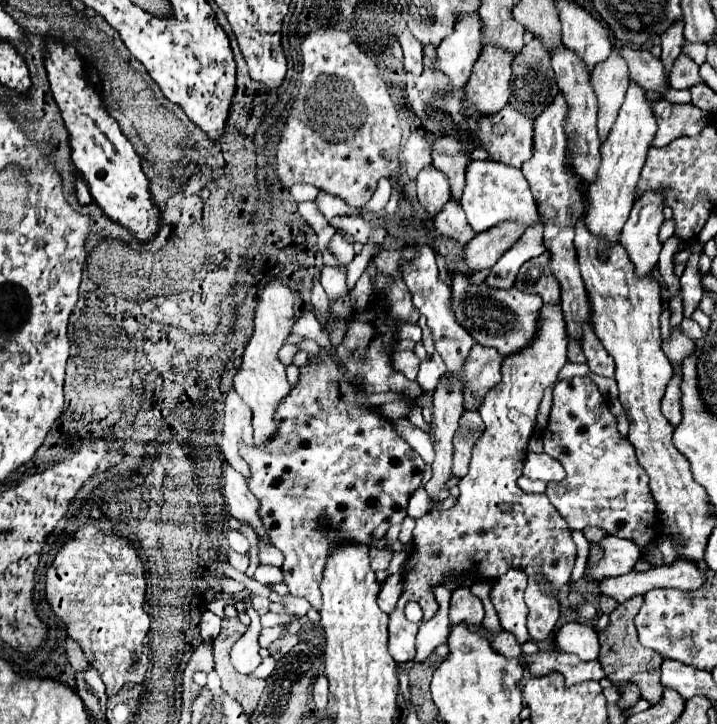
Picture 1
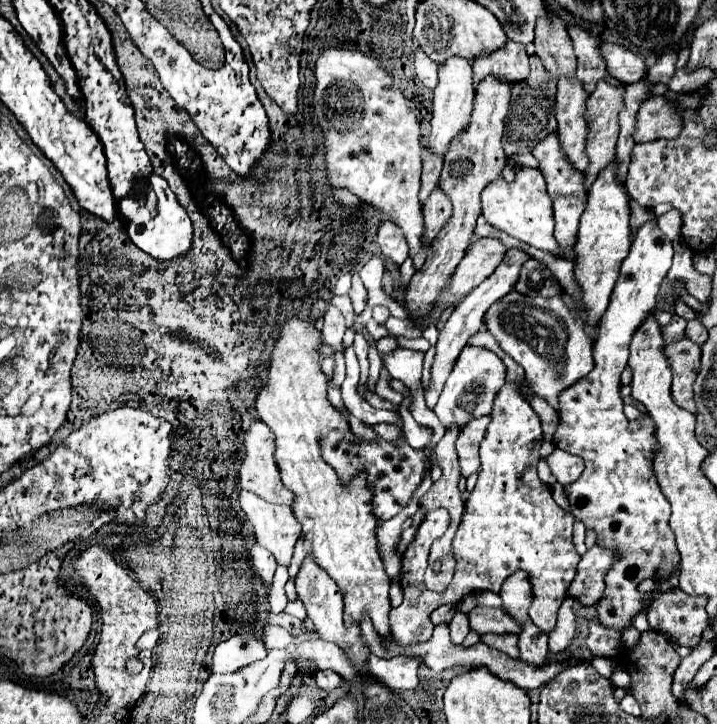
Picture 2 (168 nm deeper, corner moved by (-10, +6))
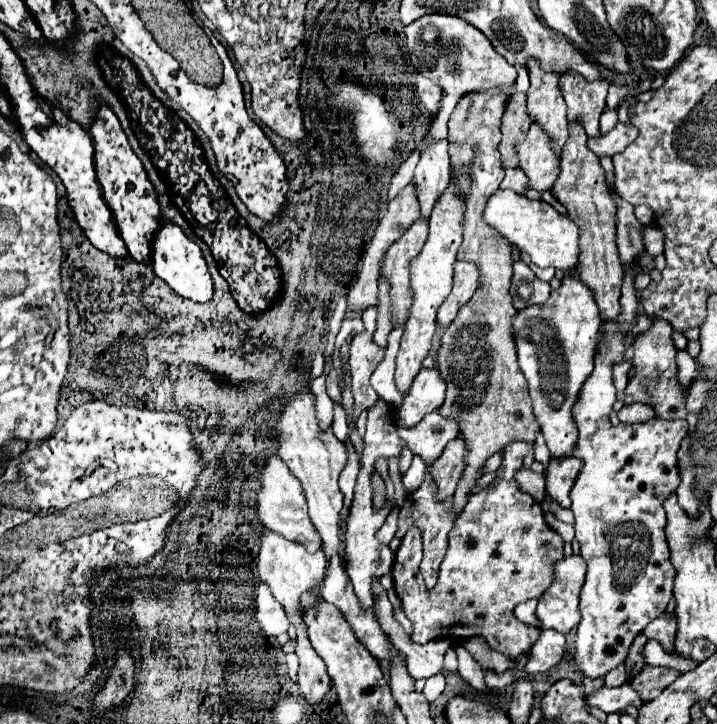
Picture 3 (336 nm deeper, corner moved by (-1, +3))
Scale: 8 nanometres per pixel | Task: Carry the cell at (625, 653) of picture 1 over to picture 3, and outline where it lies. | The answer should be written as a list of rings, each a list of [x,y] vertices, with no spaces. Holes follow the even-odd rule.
[[[671,668],[641,670],[637,676],[633,676],[629,680],[629,684],[641,696],[643,702],[651,702],[665,690],[665,686],[669,686],[673,680],[677,680],[677,676],[679,676],[679,672],[671,670]]]

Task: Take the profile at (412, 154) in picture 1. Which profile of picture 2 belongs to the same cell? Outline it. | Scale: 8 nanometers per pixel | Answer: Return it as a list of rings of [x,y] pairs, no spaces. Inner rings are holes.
[[[428,147],[422,149],[422,159],[424,159],[424,167],[422,167],[422,187],[420,187],[420,201],[424,205],[426,197],[434,191],[434,187],[438,185],[440,181],[440,171],[442,171],[442,159],[432,155]]]

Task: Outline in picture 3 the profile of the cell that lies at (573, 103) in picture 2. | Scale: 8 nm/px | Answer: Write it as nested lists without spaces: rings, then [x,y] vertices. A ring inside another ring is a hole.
[[[531,124],[531,130],[523,144],[517,146],[519,168],[529,176],[529,186],[535,190],[551,190],[555,180],[561,174],[561,158],[551,148],[549,134],[537,124]]]

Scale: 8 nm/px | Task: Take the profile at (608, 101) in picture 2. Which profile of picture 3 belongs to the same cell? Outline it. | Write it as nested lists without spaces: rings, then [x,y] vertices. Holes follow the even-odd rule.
[[[571,122],[569,124],[569,138],[561,152],[561,176],[557,178],[557,184],[551,188],[555,198],[567,208],[569,218],[579,228],[579,276],[593,288],[597,296],[597,306],[601,308],[603,320],[613,320],[617,316],[619,308],[619,296],[621,296],[621,276],[623,266],[617,254],[615,244],[615,208],[613,198],[609,194],[609,188],[605,184],[605,170],[599,162],[599,156],[589,150],[587,146],[587,132],[581,124]]]

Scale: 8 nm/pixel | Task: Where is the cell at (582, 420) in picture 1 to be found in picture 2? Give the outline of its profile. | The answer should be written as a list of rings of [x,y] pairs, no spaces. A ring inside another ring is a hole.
[[[648,221],[638,229],[630,253],[622,261],[608,311],[600,321],[598,339],[592,349],[594,369],[560,393],[560,425],[554,443],[586,461],[580,479],[566,487],[572,515],[596,533],[596,545],[618,553],[618,561],[606,573],[604,595],[596,605],[598,621],[616,631],[632,627],[632,619],[650,607],[650,603],[644,603],[648,595],[640,593],[638,585],[644,579],[670,579],[680,561],[674,533],[668,529],[670,503],[658,489],[652,467],[654,449],[658,449],[654,421],[650,417],[628,421],[620,395],[620,375],[628,363],[630,337],[652,313],[660,283],[670,265],[672,243],[656,223]]]

